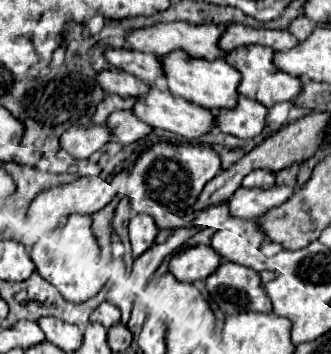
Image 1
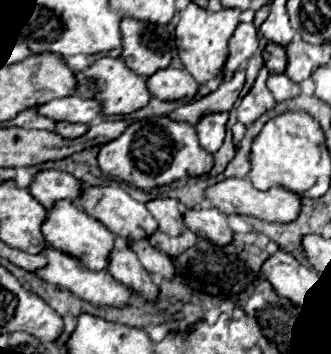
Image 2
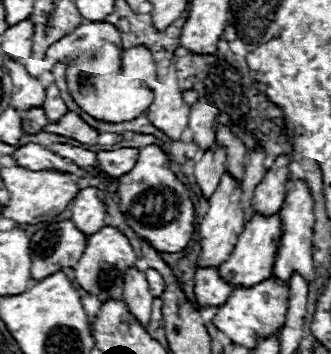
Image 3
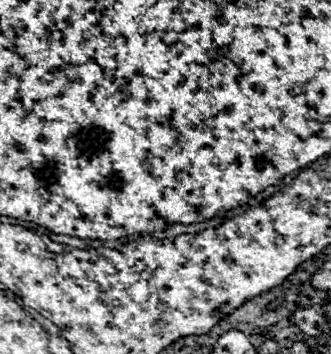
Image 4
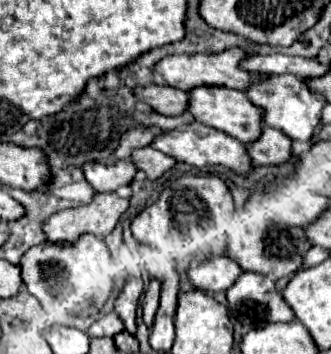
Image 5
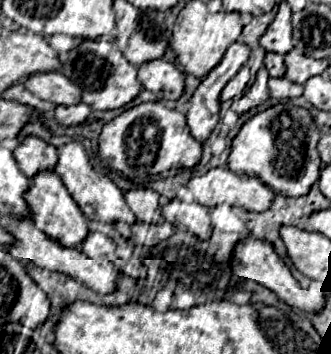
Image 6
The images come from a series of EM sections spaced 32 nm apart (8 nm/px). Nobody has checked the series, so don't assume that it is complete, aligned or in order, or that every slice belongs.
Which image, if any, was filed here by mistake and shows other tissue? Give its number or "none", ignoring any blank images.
4

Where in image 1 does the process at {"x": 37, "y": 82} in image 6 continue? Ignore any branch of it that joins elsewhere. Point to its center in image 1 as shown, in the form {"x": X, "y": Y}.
{"x": 248, "y": 203}

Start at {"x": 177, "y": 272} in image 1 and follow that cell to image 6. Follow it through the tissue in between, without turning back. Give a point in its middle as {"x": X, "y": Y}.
{"x": 159, "y": 74}

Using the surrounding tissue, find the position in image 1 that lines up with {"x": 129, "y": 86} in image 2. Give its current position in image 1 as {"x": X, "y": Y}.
{"x": 238, "y": 251}

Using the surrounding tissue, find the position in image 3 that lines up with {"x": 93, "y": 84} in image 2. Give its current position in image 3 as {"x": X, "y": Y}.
{"x": 107, "y": 278}

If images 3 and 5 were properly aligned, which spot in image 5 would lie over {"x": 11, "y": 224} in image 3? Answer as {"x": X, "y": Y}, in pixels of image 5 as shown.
{"x": 233, "y": 348}

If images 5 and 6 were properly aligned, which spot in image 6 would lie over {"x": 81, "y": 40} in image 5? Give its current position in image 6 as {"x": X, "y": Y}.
{"x": 168, "y": 353}

